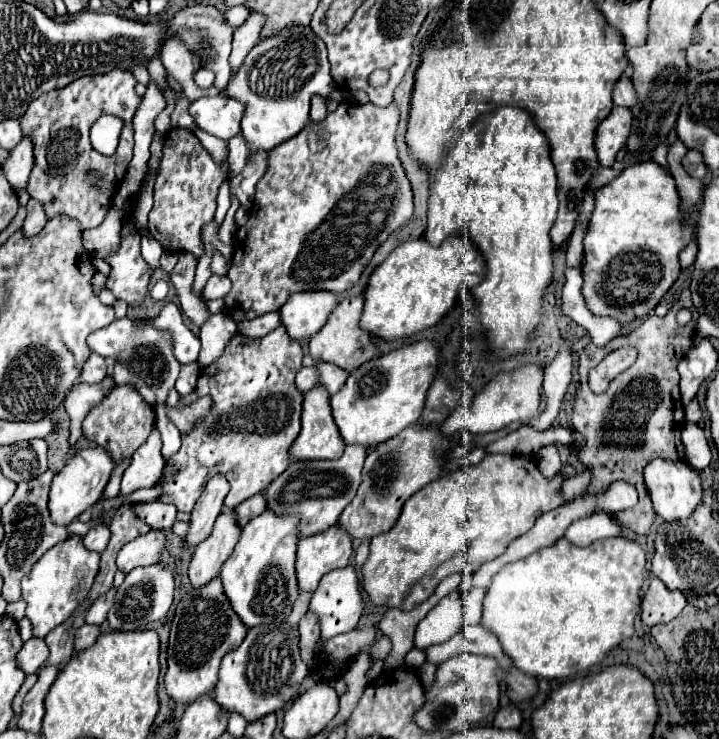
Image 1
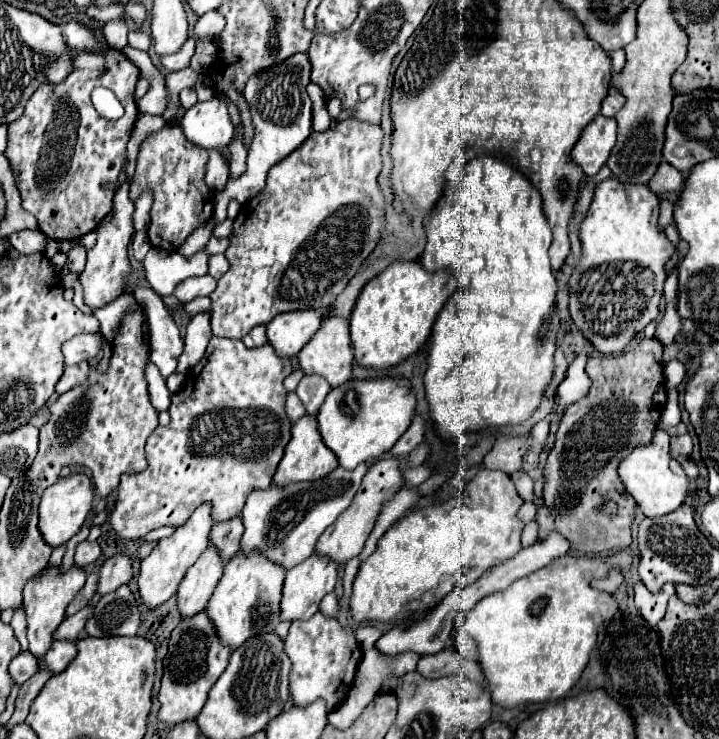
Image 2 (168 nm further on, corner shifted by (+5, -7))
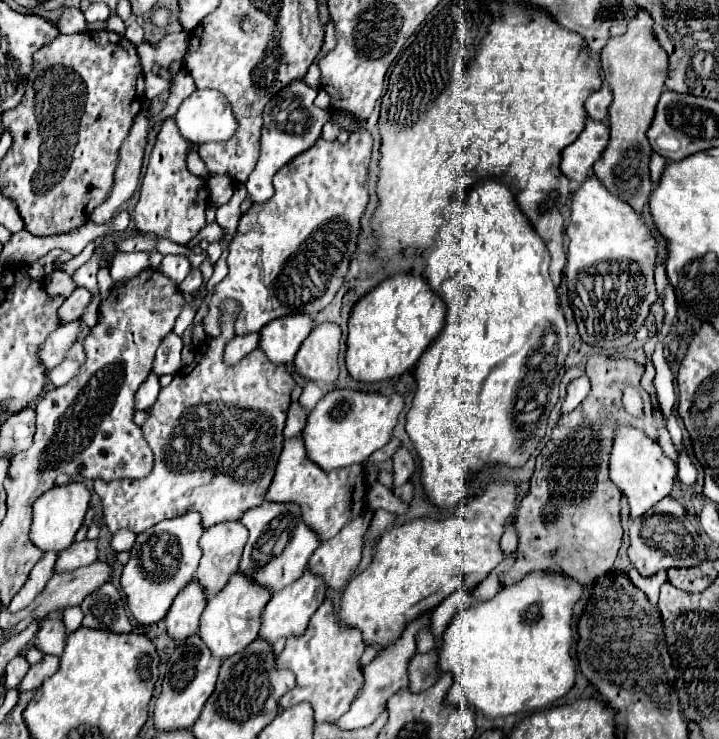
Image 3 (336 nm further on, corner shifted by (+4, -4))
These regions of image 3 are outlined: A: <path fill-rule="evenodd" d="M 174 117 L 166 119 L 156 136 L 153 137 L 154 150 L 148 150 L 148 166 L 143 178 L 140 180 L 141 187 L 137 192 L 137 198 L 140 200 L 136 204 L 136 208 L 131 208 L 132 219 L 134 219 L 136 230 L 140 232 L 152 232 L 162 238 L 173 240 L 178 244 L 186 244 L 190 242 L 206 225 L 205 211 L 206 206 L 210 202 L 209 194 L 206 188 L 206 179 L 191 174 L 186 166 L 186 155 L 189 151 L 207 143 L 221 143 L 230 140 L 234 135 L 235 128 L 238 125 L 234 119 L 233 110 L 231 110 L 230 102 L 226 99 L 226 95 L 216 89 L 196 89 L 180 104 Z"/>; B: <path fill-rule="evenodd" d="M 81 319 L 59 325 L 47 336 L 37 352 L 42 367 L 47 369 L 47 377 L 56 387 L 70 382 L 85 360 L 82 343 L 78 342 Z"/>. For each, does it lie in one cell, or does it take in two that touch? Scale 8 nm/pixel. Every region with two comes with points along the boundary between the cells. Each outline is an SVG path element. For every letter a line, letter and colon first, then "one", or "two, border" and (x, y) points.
A: two, border (174, 117), (173, 120), (179, 133), (194, 146)
B: two, border (77, 341), (75, 340), (66, 350), (62, 359), (47, 371)

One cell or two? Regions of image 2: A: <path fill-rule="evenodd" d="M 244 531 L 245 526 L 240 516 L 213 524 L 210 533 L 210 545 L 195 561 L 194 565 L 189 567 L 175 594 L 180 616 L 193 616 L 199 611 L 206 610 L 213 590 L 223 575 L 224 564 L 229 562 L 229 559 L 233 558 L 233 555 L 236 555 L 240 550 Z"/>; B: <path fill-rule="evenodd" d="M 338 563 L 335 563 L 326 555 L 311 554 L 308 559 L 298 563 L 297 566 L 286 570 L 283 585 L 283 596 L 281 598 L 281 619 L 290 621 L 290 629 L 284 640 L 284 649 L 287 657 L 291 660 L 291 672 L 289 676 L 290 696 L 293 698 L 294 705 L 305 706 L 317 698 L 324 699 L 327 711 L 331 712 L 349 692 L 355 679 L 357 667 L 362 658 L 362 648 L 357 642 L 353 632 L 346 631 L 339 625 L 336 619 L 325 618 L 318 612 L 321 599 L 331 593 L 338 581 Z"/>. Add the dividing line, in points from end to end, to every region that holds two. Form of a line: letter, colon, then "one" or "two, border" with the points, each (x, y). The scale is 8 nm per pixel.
A: two, border (210, 544), (217, 553), (225, 562)
B: two, border (318, 612), (315, 612), (309, 618), (298, 618), (291, 622)

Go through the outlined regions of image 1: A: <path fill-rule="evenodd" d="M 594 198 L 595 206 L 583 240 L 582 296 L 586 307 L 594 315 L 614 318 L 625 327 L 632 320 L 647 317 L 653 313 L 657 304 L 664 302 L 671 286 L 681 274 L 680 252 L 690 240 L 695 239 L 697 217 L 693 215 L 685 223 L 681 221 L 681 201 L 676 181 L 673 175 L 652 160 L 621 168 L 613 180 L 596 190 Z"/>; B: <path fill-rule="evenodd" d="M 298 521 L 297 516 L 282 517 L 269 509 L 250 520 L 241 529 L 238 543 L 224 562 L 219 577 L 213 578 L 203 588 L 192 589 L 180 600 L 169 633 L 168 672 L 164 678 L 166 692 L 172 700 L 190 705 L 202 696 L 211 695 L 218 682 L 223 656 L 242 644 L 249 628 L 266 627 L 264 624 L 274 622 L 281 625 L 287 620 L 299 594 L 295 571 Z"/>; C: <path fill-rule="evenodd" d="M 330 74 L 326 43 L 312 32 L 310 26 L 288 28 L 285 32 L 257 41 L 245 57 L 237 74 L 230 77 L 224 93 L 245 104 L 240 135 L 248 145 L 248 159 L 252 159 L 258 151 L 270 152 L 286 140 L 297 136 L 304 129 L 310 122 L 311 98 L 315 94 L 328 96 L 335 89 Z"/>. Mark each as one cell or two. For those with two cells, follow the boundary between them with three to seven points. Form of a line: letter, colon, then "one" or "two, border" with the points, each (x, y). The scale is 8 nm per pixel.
A: one
B: two, border (220, 577), (221, 586), (229, 605), (247, 629)
C: one

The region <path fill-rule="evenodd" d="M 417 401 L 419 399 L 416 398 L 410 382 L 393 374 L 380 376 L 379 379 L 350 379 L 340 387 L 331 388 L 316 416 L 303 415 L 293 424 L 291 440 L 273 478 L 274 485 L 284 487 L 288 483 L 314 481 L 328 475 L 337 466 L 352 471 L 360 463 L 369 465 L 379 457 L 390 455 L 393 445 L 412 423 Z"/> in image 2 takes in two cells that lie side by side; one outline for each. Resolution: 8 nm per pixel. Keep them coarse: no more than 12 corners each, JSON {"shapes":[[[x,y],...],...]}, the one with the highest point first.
{"shapes":[[[392,375],[331,388],[317,412],[339,466],[390,455],[415,414]],[[317,416],[295,421],[274,485],[314,481],[339,466]]]}

